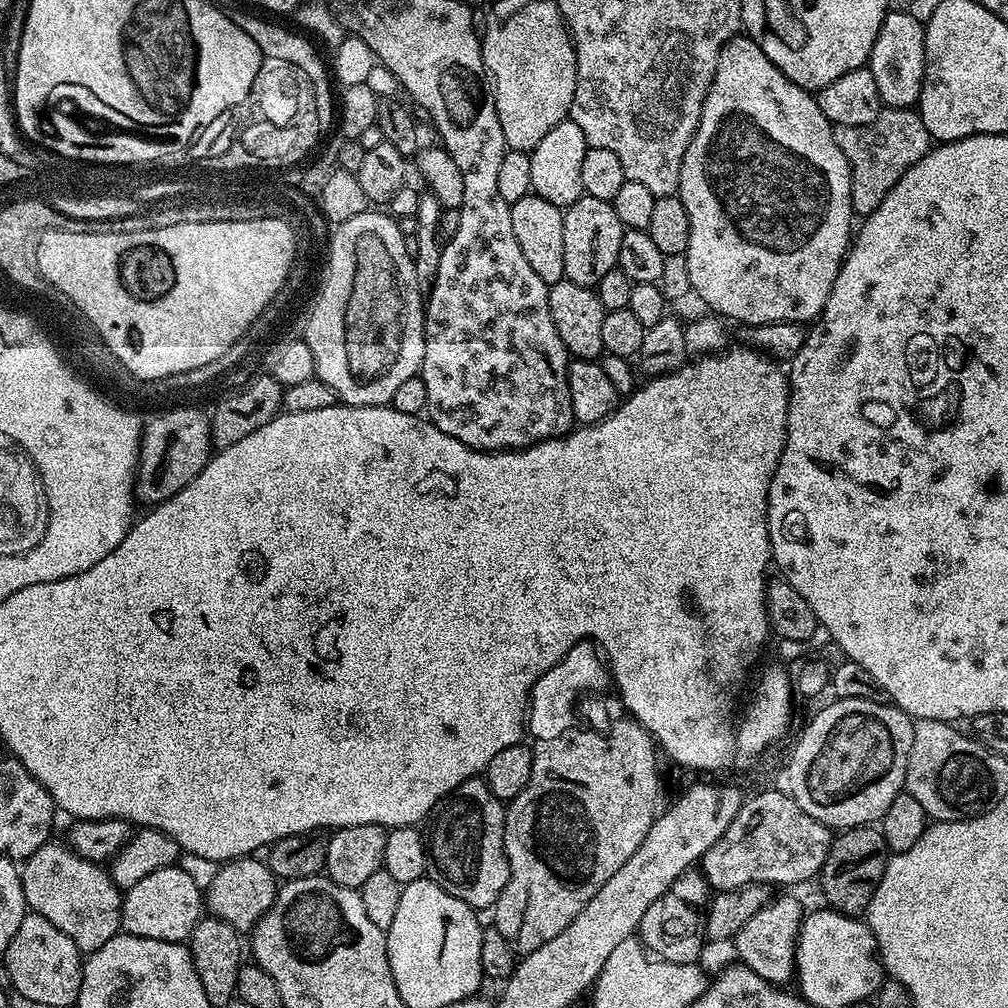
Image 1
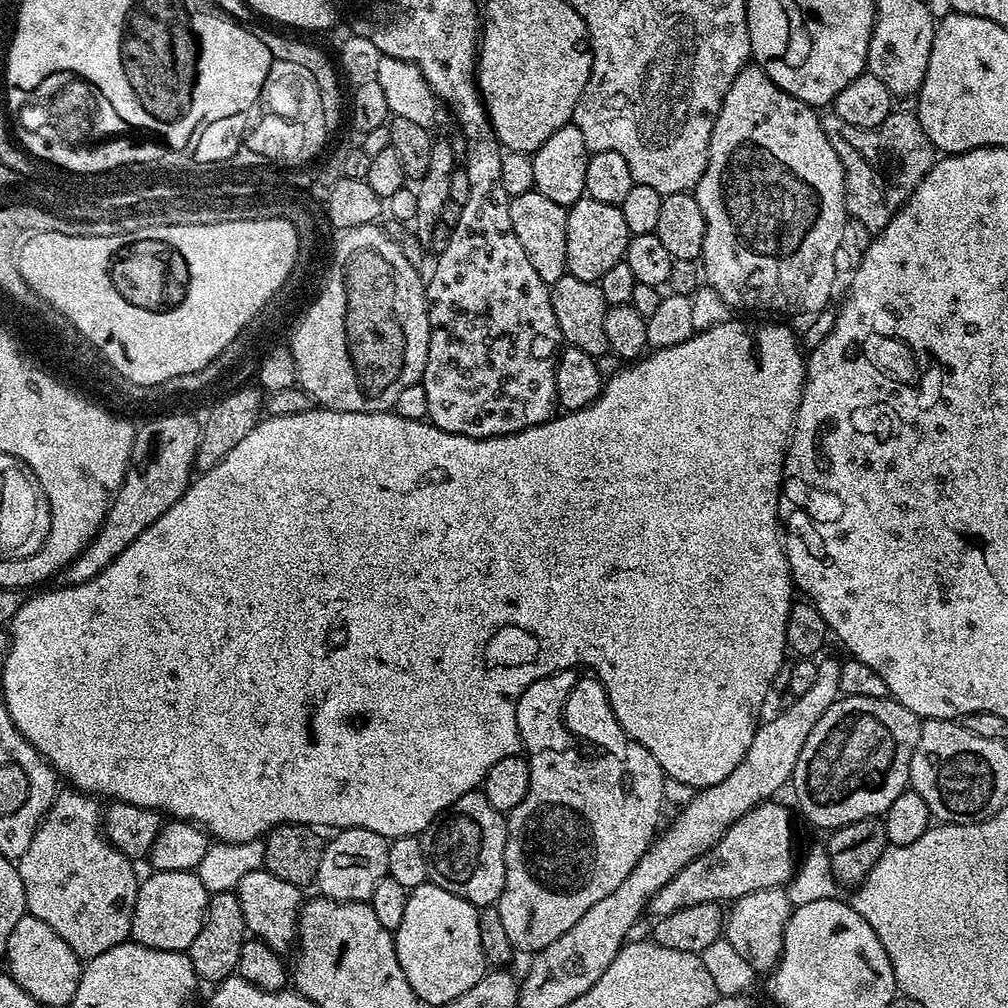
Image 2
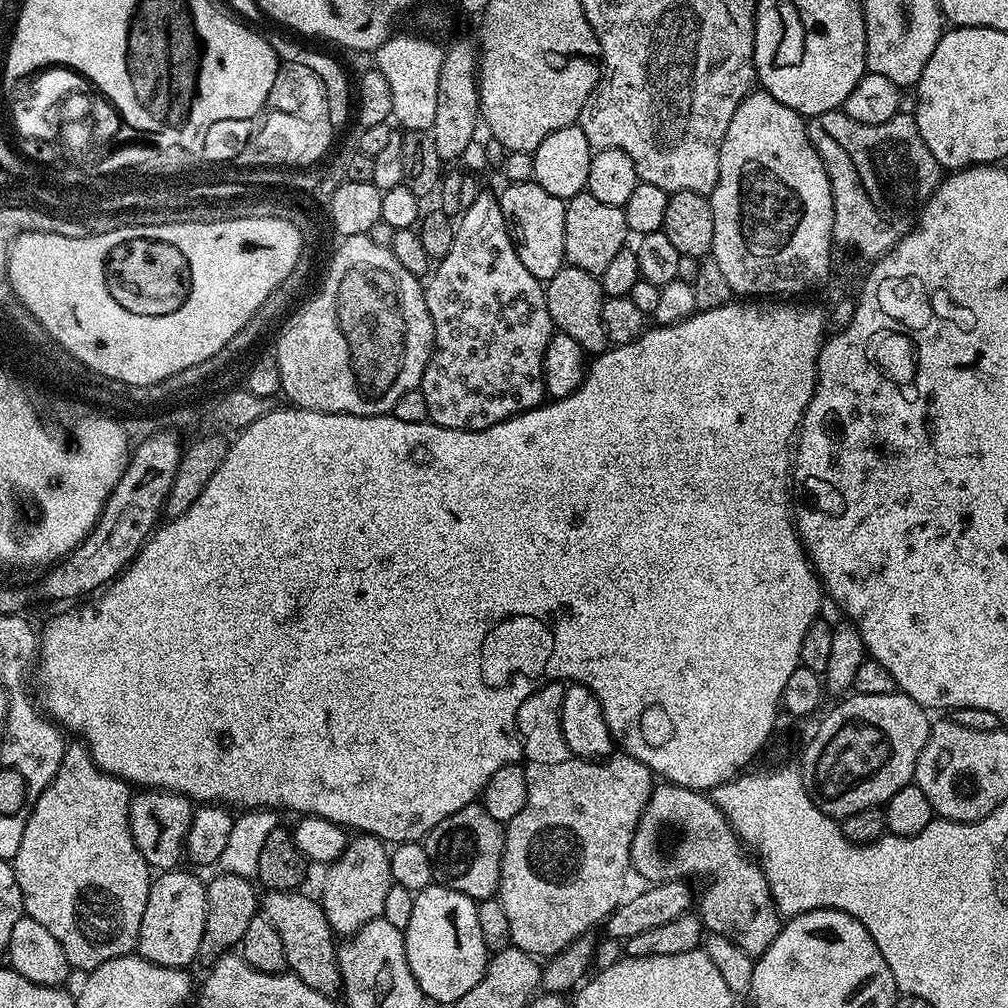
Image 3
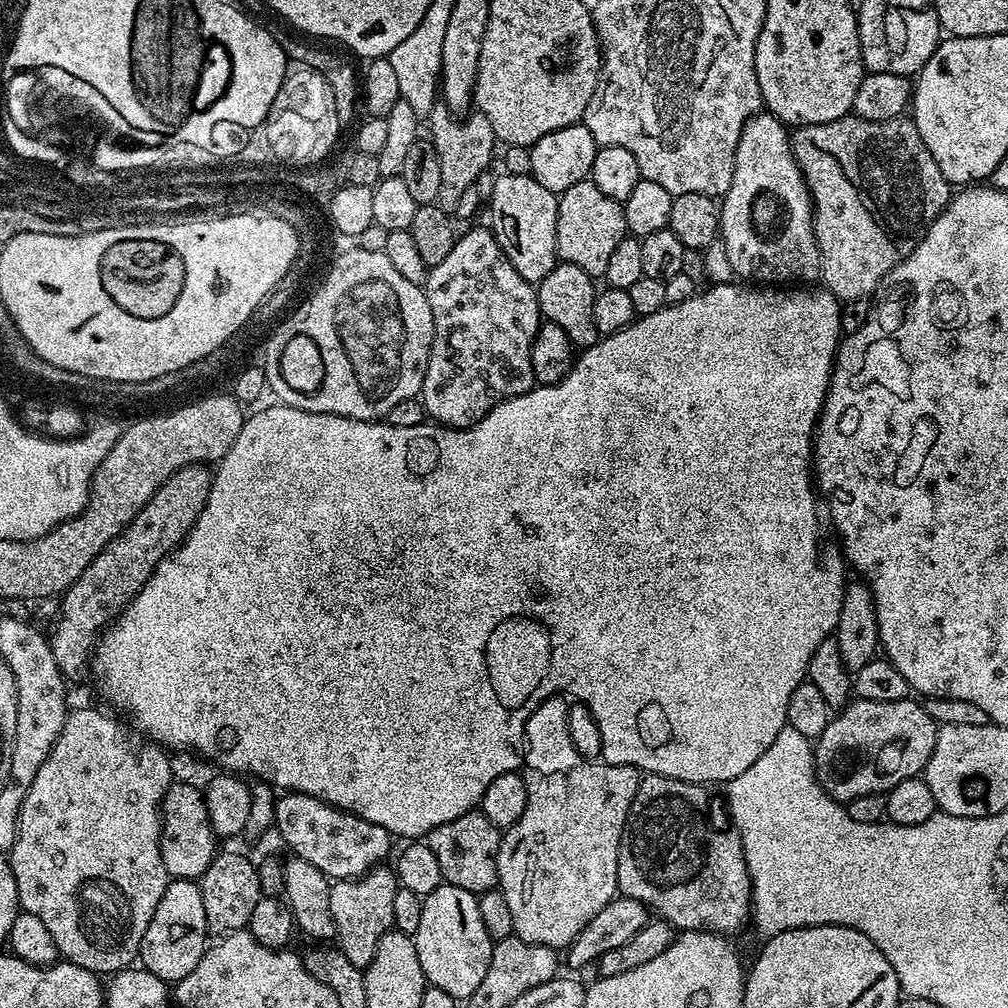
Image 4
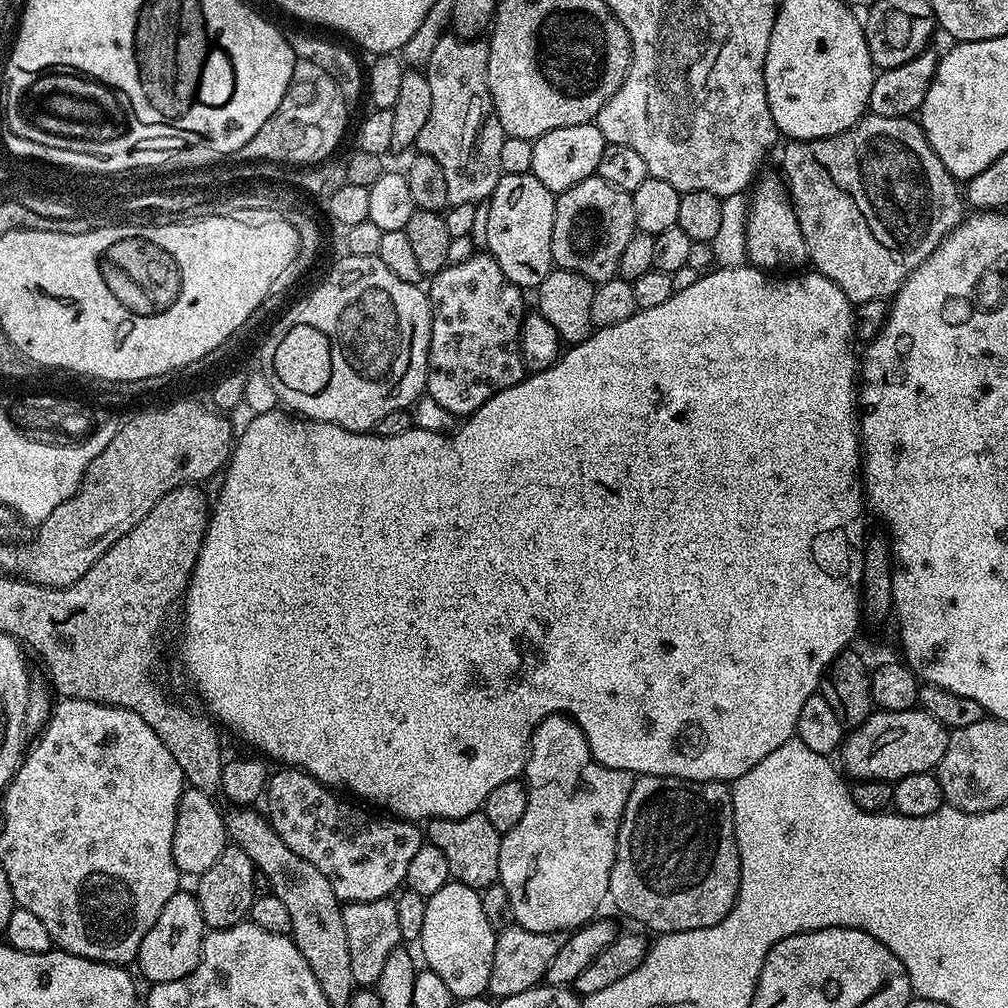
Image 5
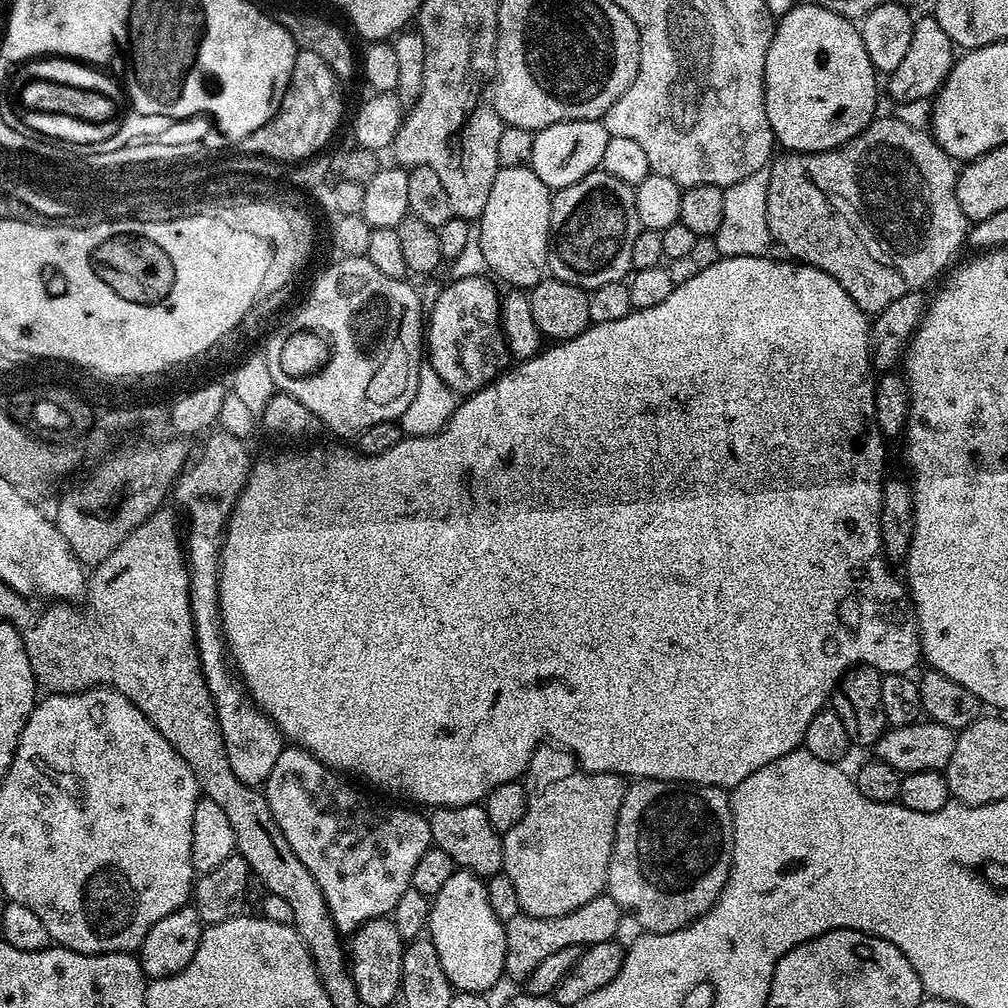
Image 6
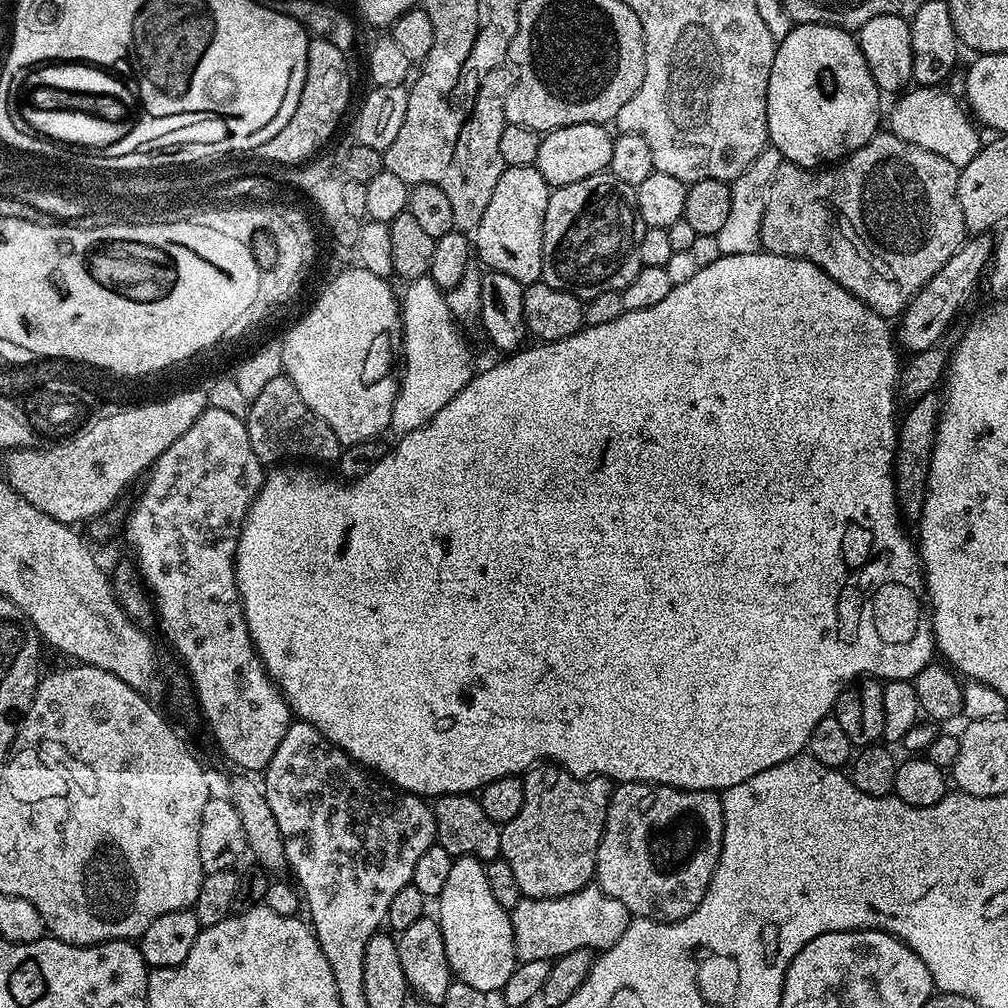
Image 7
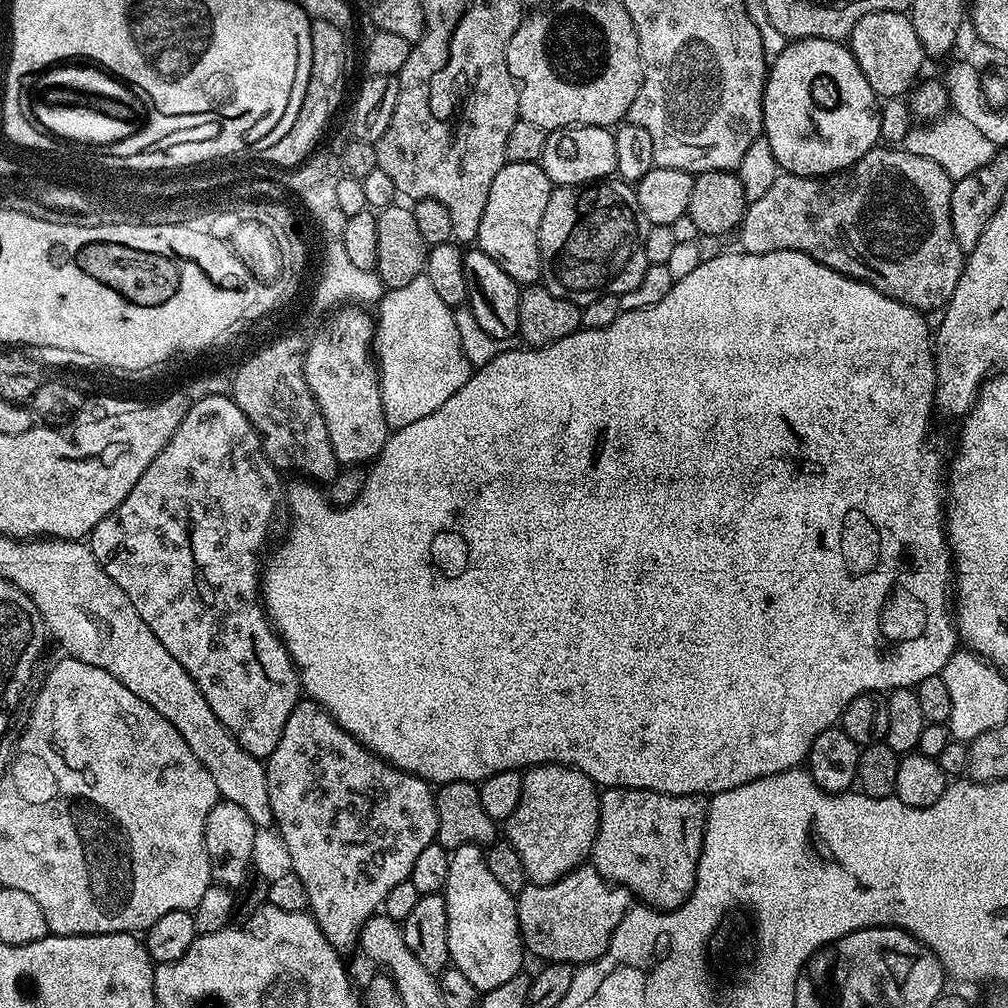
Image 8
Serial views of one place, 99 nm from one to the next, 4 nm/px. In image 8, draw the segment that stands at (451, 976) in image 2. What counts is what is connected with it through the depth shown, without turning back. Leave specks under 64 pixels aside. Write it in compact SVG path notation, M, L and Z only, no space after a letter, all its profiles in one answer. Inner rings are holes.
M481 845L458 846L451 849L450 855L450 878L446 878L442 893L448 919L448 958L451 967L462 970L483 994L521 975L526 949L520 938L516 902L513 893L502 890L490 874Z

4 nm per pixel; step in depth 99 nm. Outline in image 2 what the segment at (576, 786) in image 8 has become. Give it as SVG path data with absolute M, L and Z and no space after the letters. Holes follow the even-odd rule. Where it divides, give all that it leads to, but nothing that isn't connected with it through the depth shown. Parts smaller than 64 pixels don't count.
M629 743L624 758L596 754L594 784L580 786L576 798L540 798L536 796L536 786L530 786L532 792L526 790L526 798L506 816L506 882L498 901L502 927L517 953L535 954L550 946L550 942L562 938L594 902L602 902L606 894L622 886L622 881L658 835L660 815L664 812L664 784L666 777L662 766L658 766L658 758L642 745Z

